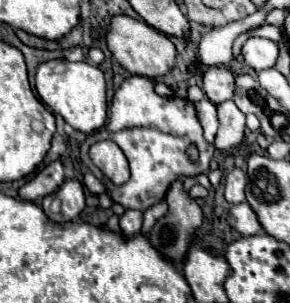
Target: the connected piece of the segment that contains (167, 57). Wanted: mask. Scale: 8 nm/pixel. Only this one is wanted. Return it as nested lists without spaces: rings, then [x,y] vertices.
[[[113,16],[105,40],[107,40],[107,48],[111,50],[113,58],[131,74],[155,78],[155,76],[167,74],[173,68],[173,60],[177,54],[173,42],[163,32],[155,30],[143,20],[135,20],[131,16]]]

